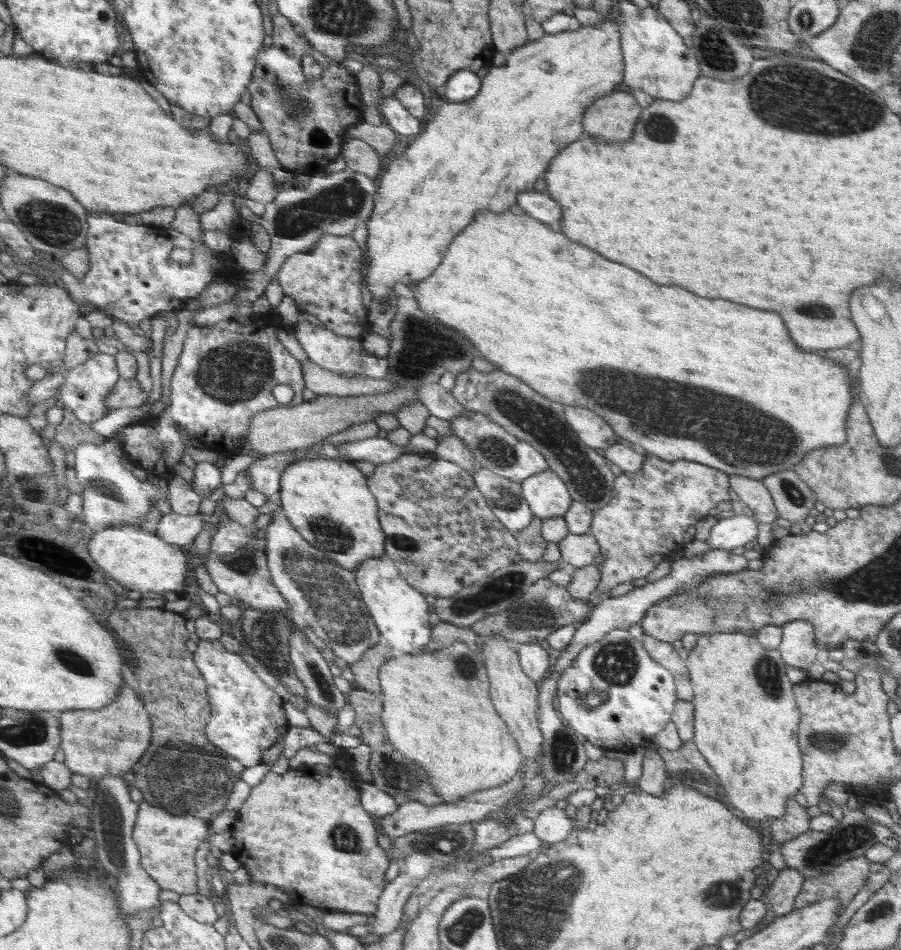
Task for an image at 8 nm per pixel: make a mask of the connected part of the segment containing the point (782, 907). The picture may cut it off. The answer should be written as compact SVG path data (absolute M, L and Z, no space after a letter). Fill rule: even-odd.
M786 867L779 871L774 883L764 889L768 907L775 912L775 916L784 916L792 912L804 879L798 869Z

